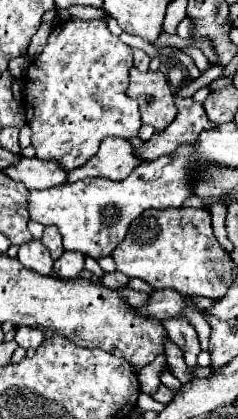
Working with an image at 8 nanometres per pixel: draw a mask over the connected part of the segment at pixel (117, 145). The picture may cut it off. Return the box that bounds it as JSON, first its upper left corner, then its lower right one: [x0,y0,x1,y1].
[68,138,140,182]

